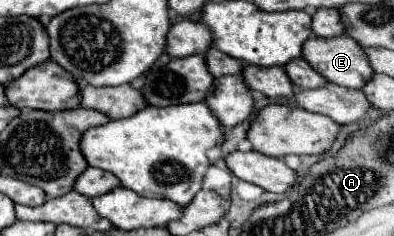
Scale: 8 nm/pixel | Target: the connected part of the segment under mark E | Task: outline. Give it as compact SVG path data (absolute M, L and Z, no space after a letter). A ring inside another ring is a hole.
M347 35L333 39L311 37L303 45L303 57L329 83L349 89L361 89L373 75L367 59L363 59L363 47L359 47L359 43Z

